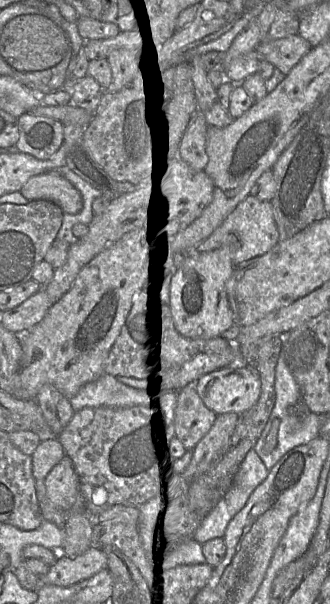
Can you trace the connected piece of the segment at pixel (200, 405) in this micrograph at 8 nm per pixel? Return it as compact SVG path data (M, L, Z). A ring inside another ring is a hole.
M189 384L177 393L177 435L186 449L194 449L210 431L217 414L210 410L197 393L194 384Z

